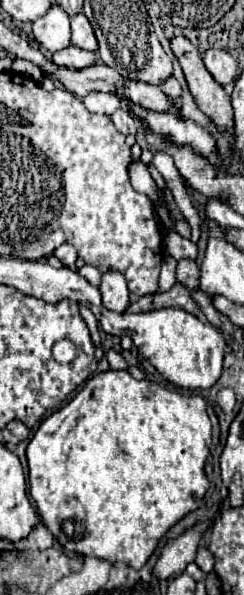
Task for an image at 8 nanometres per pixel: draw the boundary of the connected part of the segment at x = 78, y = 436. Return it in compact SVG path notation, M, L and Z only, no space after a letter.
M104 371L90 377L68 405L64 405L62 409L54 411L48 419L44 419L34 439L30 441L26 449L30 495L38 505L38 515L44 521L46 529L58 539L58 543L66 551L72 551L82 557L96 557L108 563L126 563L134 569L140 569L148 561L148 557L154 553L158 541L166 535L166 531L172 525L176 525L184 515L200 507L210 487L210 481L204 473L204 465L210 453L210 441L212 441L212 425L206 413L206 401L200 395L182 395L178 391L170 391L164 385L158 385L146 379L138 381L128 371Z

